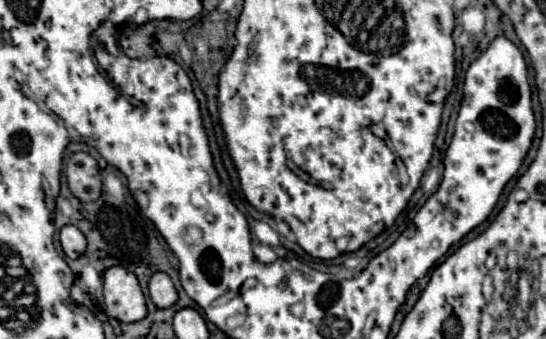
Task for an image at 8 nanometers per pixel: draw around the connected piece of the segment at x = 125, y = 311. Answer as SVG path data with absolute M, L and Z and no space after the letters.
M122 266L104 272L106 314L118 322L138 322L146 316L146 300L138 278Z

